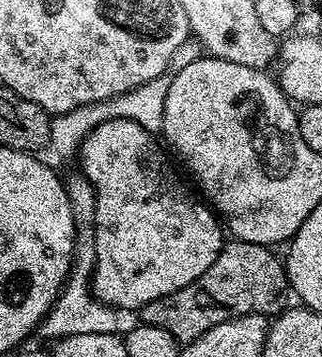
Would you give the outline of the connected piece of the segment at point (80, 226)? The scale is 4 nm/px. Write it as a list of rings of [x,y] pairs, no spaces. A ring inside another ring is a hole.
[[[77,179],[68,181],[67,189],[72,203],[74,239],[76,252],[74,254],[74,266],[70,268],[70,274],[66,276],[66,284],[63,285],[60,295],[54,301],[48,315],[38,326],[37,336],[57,339],[68,335],[108,335],[118,333],[119,310],[106,305],[94,294],[94,264],[96,263],[96,235],[95,235],[95,189],[90,181]]]

